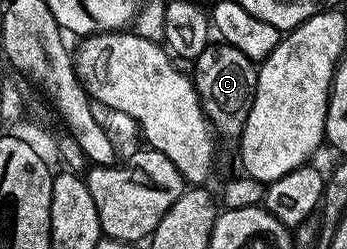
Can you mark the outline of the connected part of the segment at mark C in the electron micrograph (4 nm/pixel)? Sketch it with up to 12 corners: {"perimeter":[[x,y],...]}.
{"perimeter":[[213,42],[192,83],[210,125],[238,137],[256,90],[256,65]]}

